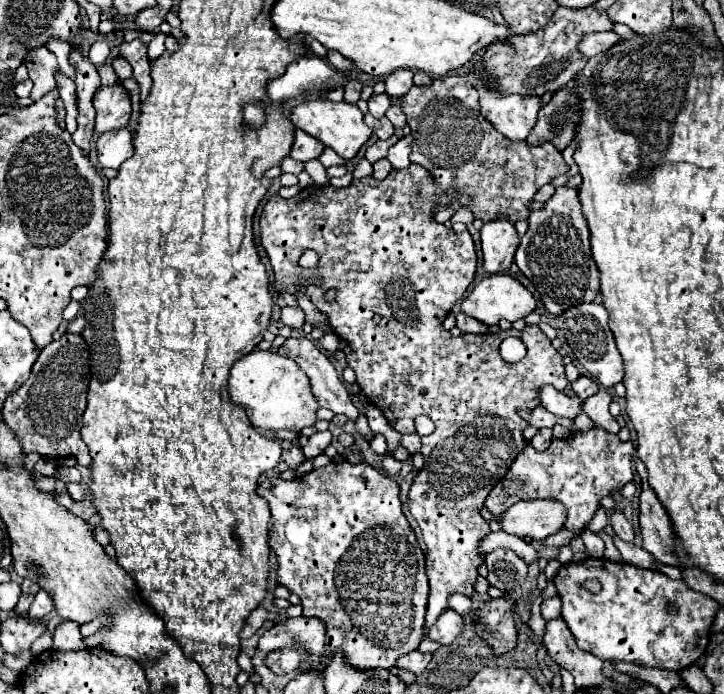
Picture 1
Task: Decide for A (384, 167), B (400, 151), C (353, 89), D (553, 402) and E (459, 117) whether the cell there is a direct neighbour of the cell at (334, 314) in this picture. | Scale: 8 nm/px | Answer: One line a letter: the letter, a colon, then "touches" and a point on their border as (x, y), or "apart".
A: touches (383, 178)
B: touches (402, 168)
C: apart
D: touches (543, 386)
E: touches (429, 175)

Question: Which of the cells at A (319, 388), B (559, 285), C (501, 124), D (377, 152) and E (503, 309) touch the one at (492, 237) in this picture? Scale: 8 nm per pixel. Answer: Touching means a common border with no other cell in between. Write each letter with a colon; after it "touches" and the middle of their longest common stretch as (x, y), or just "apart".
A: apart
B: touches (515, 250)
C: apart
D: apart
E: touches (497, 272)

